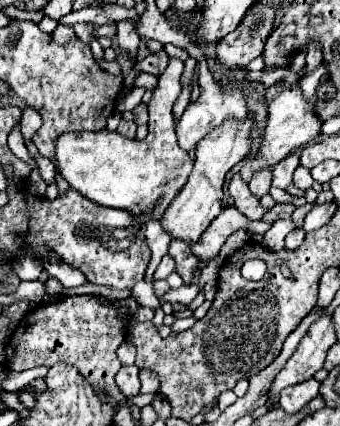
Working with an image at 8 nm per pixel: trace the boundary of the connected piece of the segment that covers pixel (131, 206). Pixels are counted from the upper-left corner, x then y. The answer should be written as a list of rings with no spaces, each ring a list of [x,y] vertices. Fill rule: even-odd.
[[[169,58],[169,66],[159,76],[159,86],[153,92],[151,102],[147,104],[149,132],[145,140],[125,140],[119,132],[109,130],[73,132],[59,136],[57,160],[61,176],[69,182],[71,188],[99,206],[127,210],[129,214],[133,214],[135,222],[163,218],[169,202],[185,186],[193,170],[193,158],[177,144],[171,112],[173,102],[181,92],[181,72],[183,62],[179,58]]]

